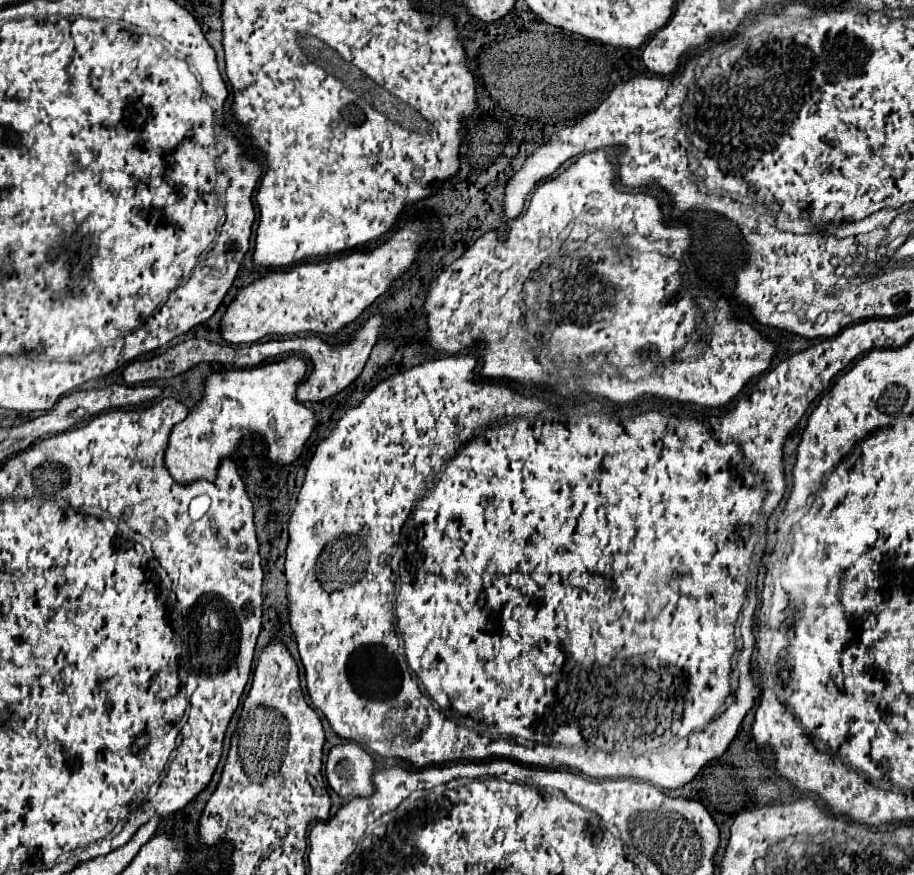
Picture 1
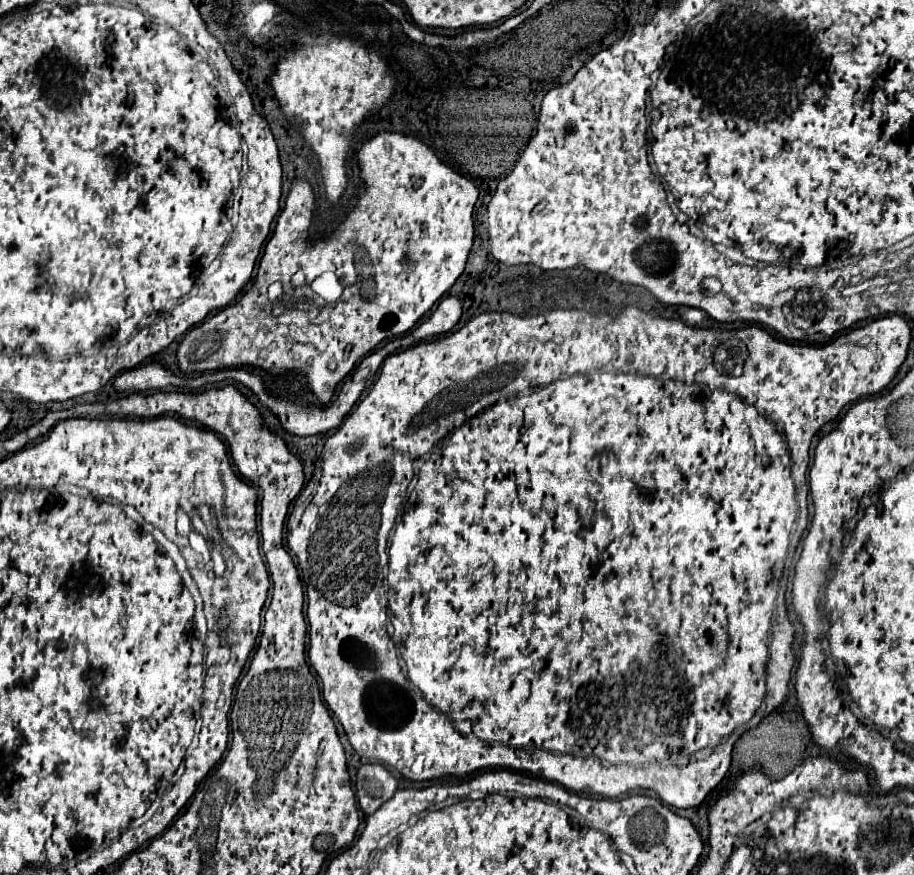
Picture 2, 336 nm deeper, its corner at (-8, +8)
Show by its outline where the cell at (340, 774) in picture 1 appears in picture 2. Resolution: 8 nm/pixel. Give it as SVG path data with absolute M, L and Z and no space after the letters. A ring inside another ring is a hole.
M362 764L356 774L356 798L366 814L374 814L398 788L396 778L382 764Z

